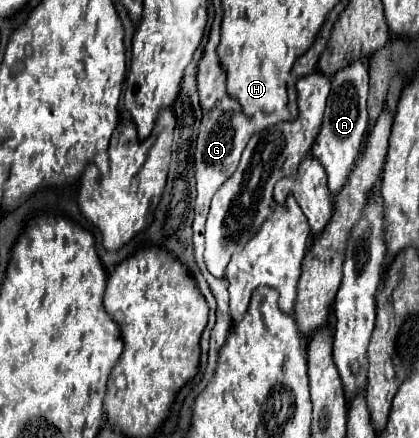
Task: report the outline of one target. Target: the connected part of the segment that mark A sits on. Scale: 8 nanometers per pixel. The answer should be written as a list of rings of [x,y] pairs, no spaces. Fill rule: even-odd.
[[[356,61],[350,67],[340,69],[332,77],[332,91],[324,113],[324,125],[320,129],[320,137],[316,137],[316,145],[312,147],[314,159],[318,159],[328,173],[328,189],[332,197],[336,197],[340,189],[346,185],[348,175],[354,169],[354,161],[360,155],[368,129],[366,99],[368,99],[368,69],[364,63]]]

